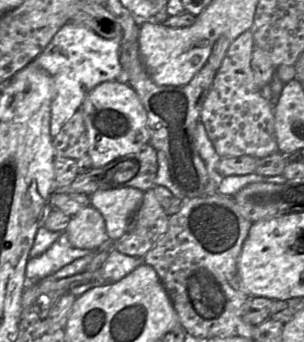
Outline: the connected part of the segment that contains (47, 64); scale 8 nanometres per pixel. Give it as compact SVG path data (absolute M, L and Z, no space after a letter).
M72 22L64 24L46 48L31 63L45 70L52 77L54 83L50 120L52 138L59 133L64 123L80 109L84 99L93 88L105 81L123 80L118 41L102 38L91 29Z

